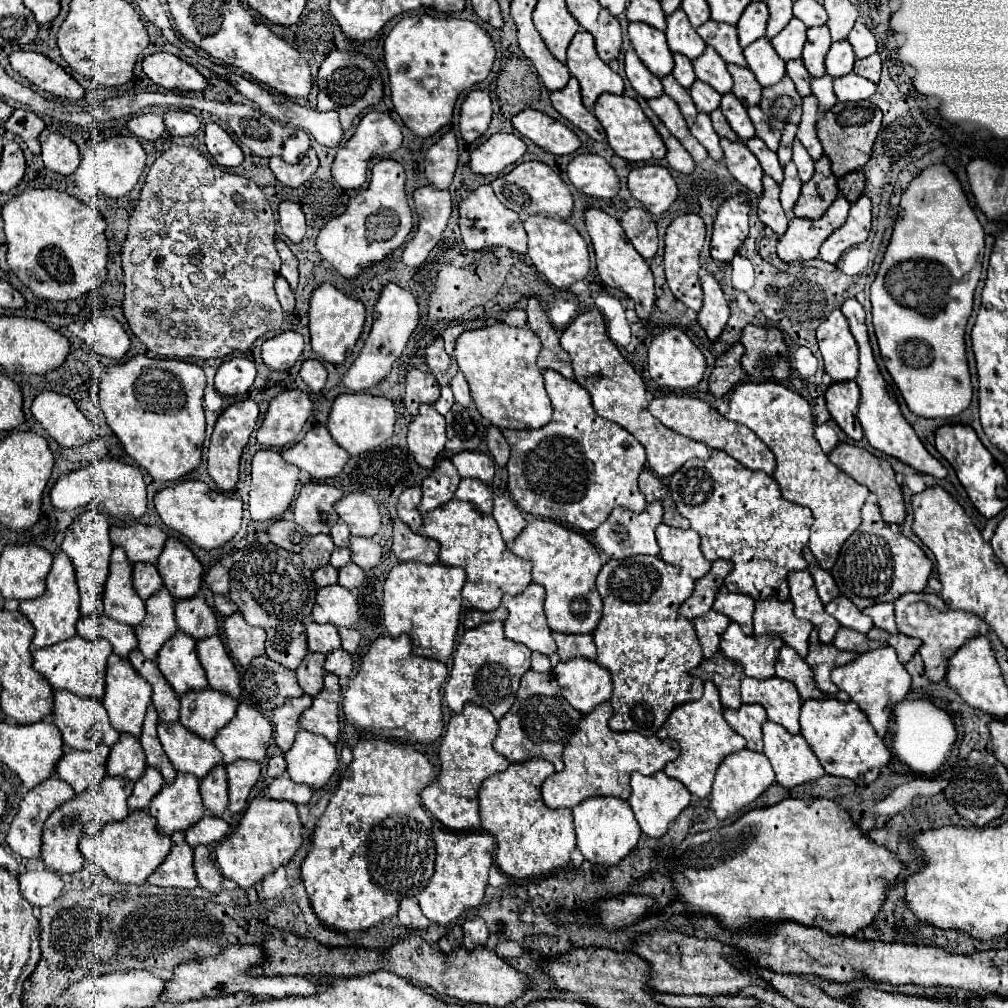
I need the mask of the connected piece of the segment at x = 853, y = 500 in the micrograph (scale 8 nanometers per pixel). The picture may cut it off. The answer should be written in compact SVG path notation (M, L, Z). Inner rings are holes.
M770 381L736 385L724 417L752 429L774 453L776 471L772 477L778 481L784 499L812 511L814 525L810 527L808 547L816 561L824 569L830 569L846 537L860 525L860 509L870 495L868 487L856 483L828 461L828 455L814 439L814 419L808 401L784 385Z

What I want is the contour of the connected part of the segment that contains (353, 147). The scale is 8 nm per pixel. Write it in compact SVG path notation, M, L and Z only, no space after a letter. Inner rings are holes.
M370 111L362 117L362 121L356 127L356 133L344 143L342 149L338 149L334 163L332 163L332 175L338 181L338 185L342 189L358 189L364 185L366 181L366 167L368 167L368 159L372 159L374 155L390 155L394 153L398 147L402 145L402 131L398 127L398 123L388 115L388 113L380 113L380 111Z

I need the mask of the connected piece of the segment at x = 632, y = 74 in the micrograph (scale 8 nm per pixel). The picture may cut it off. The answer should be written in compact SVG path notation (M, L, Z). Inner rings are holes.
M632 47L626 51L624 63L626 63L626 77L638 95L642 95L644 99L662 95L660 79L648 71L648 67L640 61L640 57L636 57L636 51Z

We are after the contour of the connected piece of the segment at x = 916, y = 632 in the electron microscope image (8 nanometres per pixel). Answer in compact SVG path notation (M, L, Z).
M906 593L894 601L894 607L896 607L898 631L908 635L908 637L922 639L922 647L918 649L918 653L924 661L926 677L930 681L944 679L948 659L958 651L958 647L962 643L966 643L970 637L978 635L978 625L982 621L978 615L974 615L970 611L954 611L954 609L938 611L938 607L946 607L946 605L934 593Z

